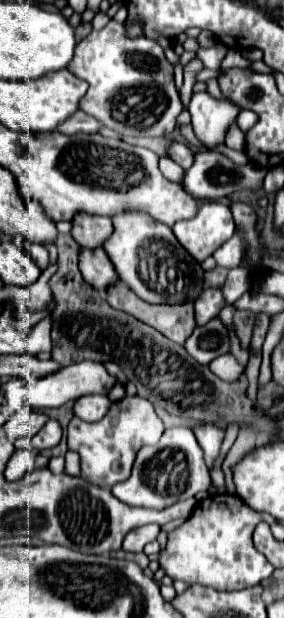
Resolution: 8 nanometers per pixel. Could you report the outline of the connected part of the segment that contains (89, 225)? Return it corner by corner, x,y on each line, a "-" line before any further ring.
78,213
72,223
74,223
72,237
86,249
102,247
104,241
108,239
108,235
112,235
112,219
110,217

